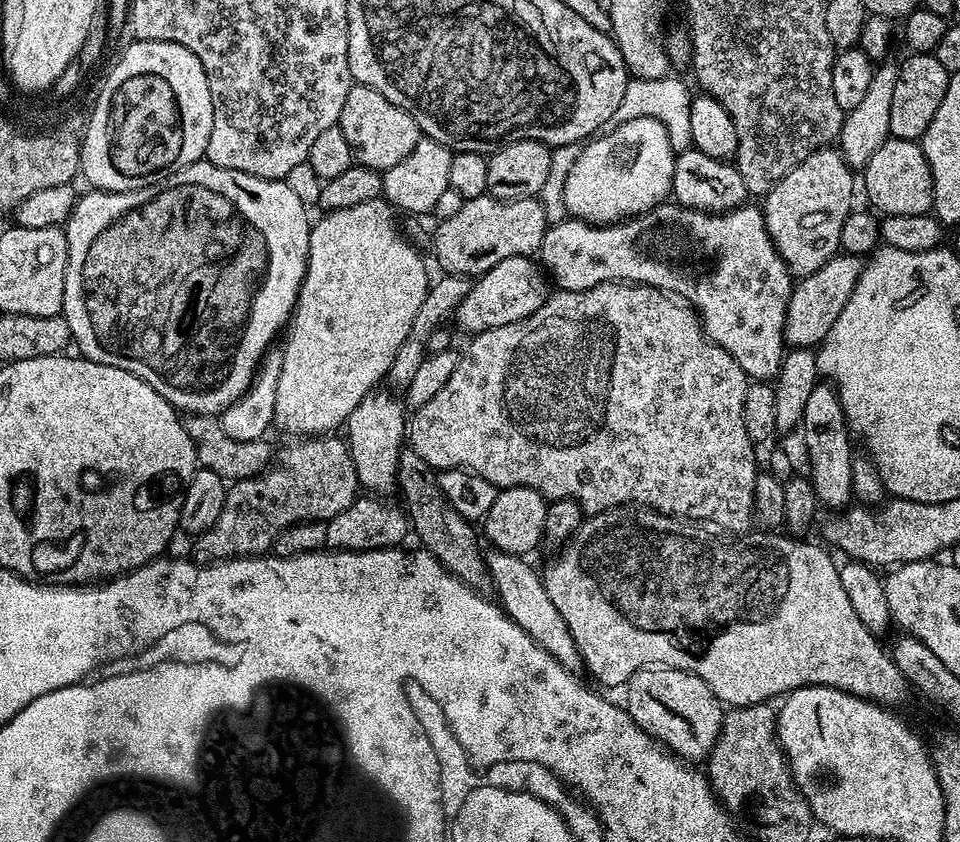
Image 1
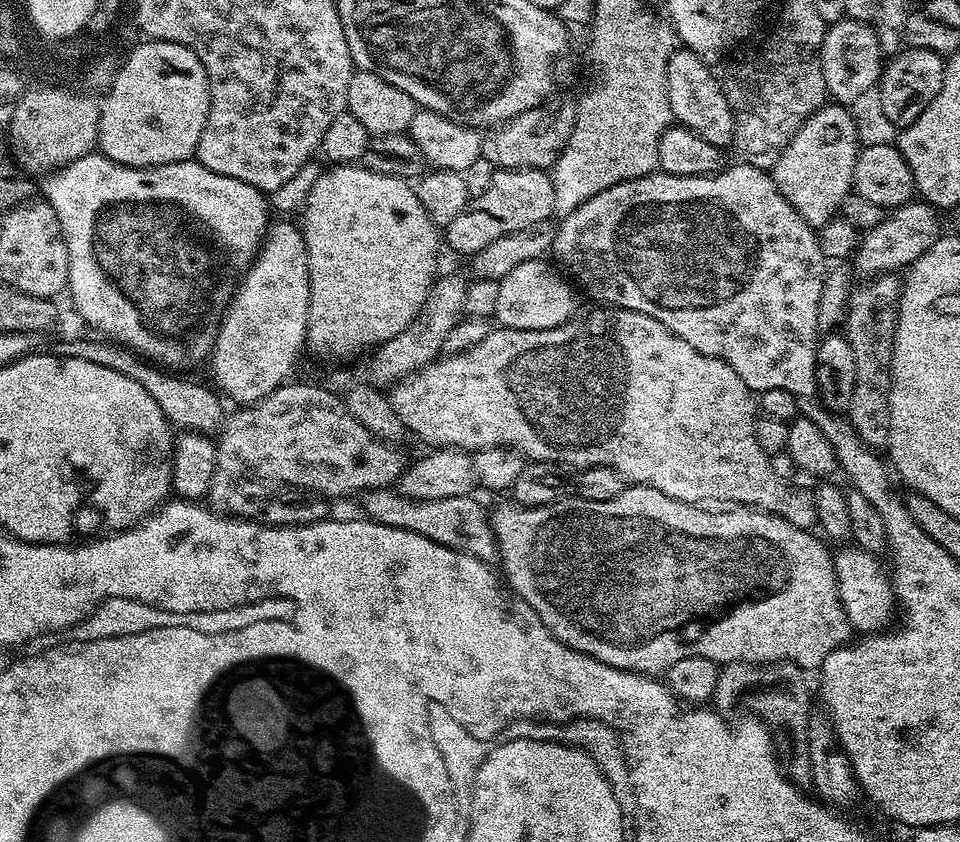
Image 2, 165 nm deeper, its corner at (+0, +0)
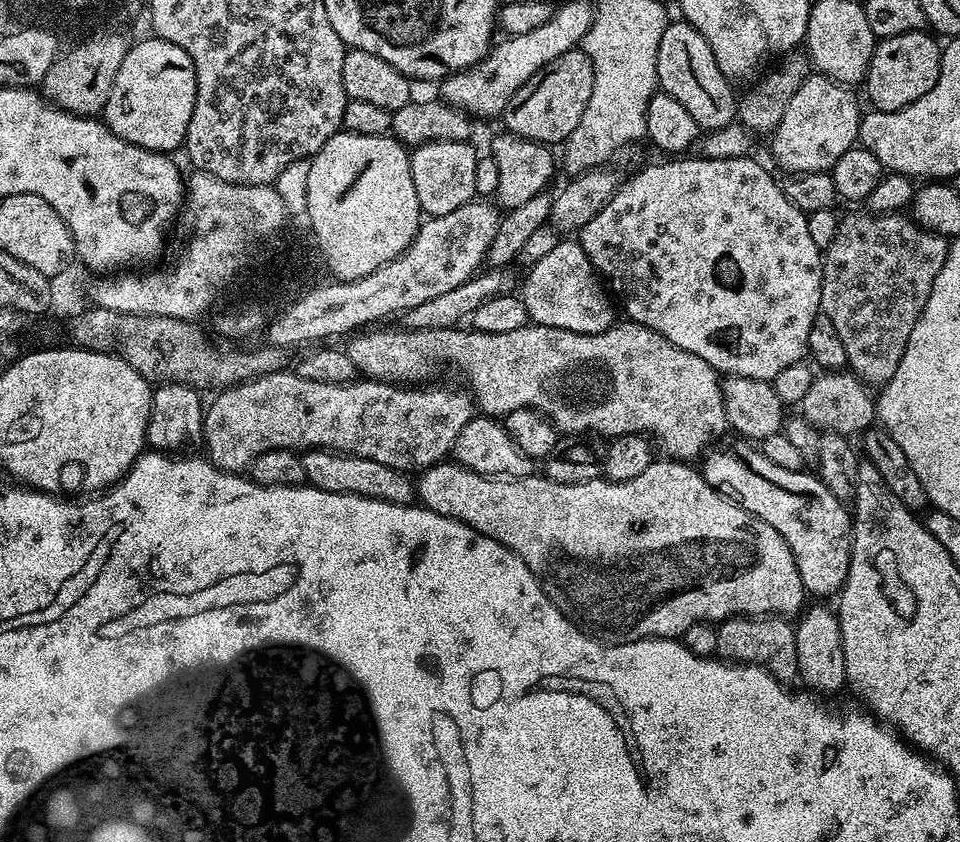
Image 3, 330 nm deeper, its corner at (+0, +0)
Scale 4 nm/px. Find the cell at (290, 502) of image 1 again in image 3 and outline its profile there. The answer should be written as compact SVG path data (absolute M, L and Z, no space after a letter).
M285 370L266 374L257 380L251 380L245 384L236 384L233 388L225 388L219 393L220 396L211 405L207 405L204 413L204 442L207 455L217 468L223 468L225 472L243 473L251 469L254 458L260 454L266 454L266 450L278 450L279 448L290 448L293 450L331 450L337 454L346 456L357 456L358 458L374 458L374 462L382 462L382 466L394 466L394 470L419 474L426 468L433 468L435 464L441 463L451 453L452 446L458 434L462 434L462 426L472 419L474 415L473 403L463 391L447 392L444 388L432 388L433 386L397 386L386 384L382 380L369 380L357 378L351 384L327 384L321 380L307 380L296 375L295 371Z

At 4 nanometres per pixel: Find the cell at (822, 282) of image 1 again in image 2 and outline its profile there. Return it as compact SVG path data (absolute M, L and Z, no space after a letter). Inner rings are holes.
M909 202L901 208L891 209L878 226L863 233L860 246L854 253L856 268L854 272L860 278L875 278L885 274L896 274L907 269L941 235L937 209L927 202ZM900 268L900 269L899 269ZM860 275L860 276L859 276Z

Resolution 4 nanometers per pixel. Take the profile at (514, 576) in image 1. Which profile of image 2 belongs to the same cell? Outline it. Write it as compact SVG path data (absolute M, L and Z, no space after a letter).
M395 487L371 488L359 497L360 508L367 519L394 526L402 530L414 530L422 538L430 538L447 548L456 548L485 562L497 559L496 539L492 533L489 513L475 500L475 495L454 498L434 498L433 500L410 500L401 496Z

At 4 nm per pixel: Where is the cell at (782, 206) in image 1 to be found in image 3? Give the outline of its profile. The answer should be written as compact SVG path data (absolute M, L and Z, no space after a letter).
M809 74L798 86L784 109L782 122L770 136L772 156L788 174L828 172L846 150L857 147L862 108L848 92L851 91L837 80L819 74Z

